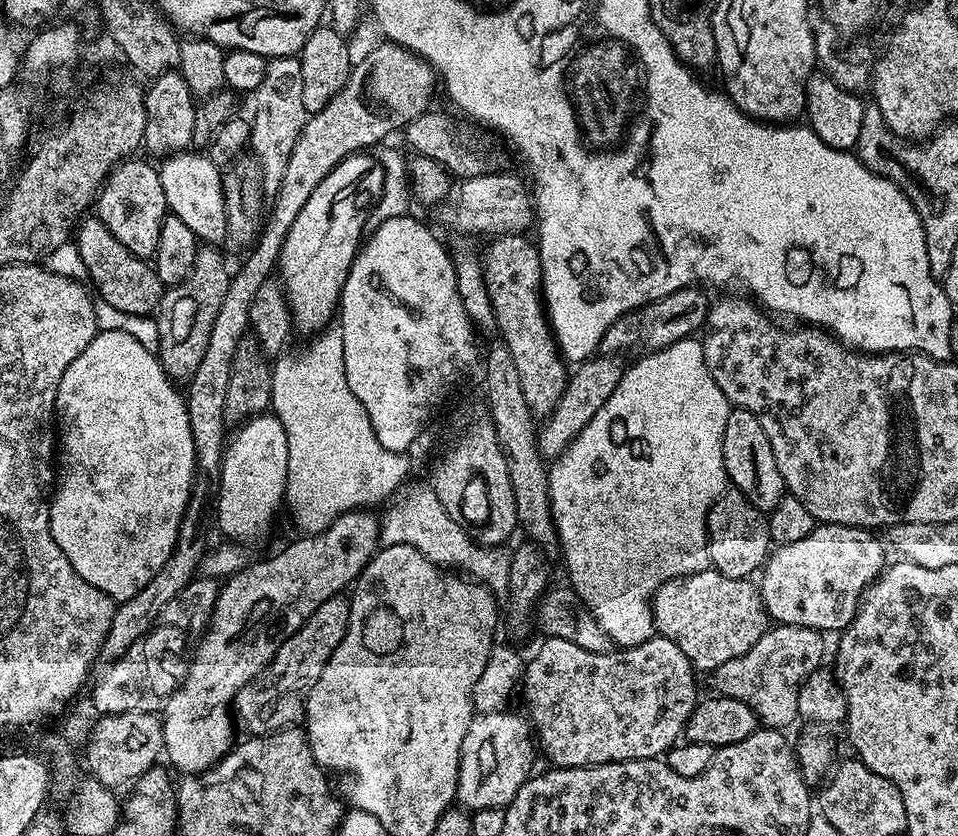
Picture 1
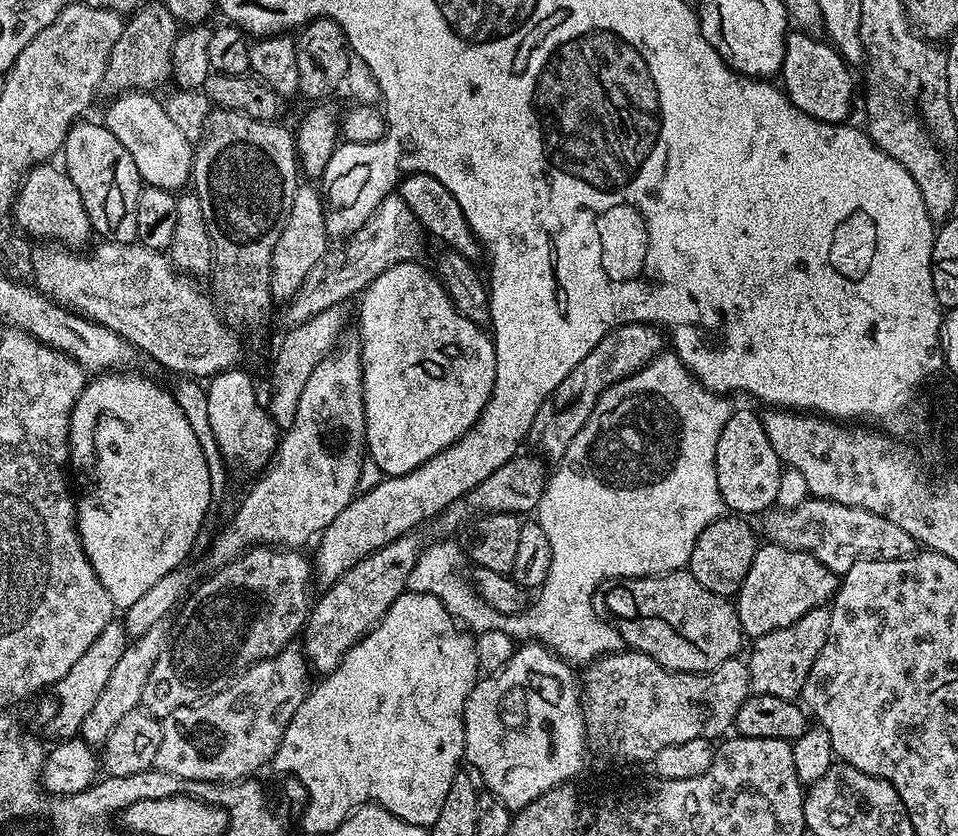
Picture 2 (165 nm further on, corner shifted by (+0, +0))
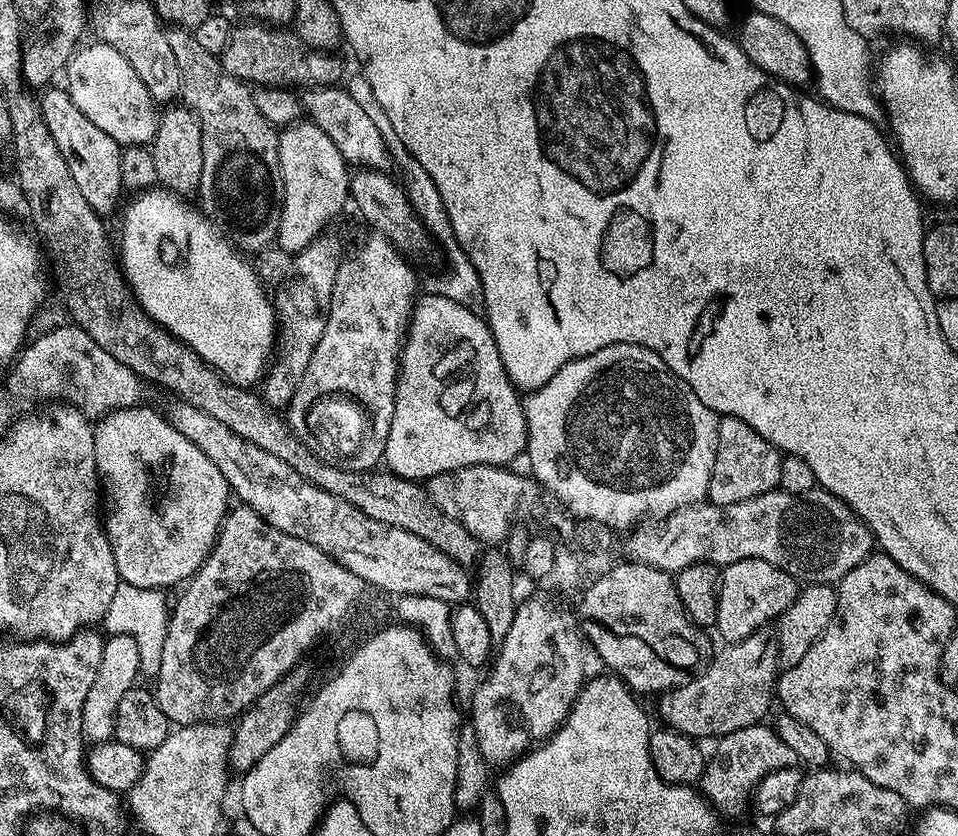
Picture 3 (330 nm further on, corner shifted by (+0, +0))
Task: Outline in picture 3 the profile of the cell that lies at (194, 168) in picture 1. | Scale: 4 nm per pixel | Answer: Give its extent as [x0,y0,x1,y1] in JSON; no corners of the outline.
[66,42,160,145]

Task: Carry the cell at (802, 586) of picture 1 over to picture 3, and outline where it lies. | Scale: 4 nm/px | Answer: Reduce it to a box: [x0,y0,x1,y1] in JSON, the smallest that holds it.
[715,558,801,644]

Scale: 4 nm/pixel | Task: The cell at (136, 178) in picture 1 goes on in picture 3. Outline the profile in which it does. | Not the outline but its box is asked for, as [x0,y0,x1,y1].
[39,86,122,214]

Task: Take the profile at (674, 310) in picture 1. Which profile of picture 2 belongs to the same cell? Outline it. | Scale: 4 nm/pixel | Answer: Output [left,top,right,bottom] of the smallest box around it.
[529,323,666,462]

